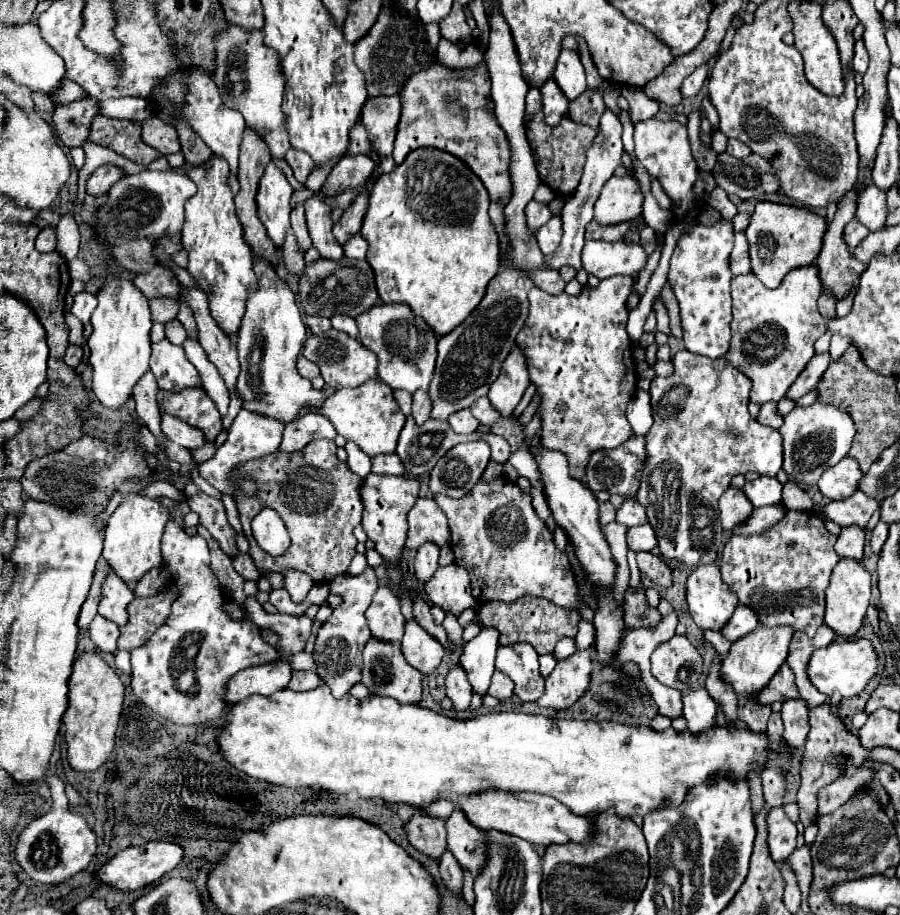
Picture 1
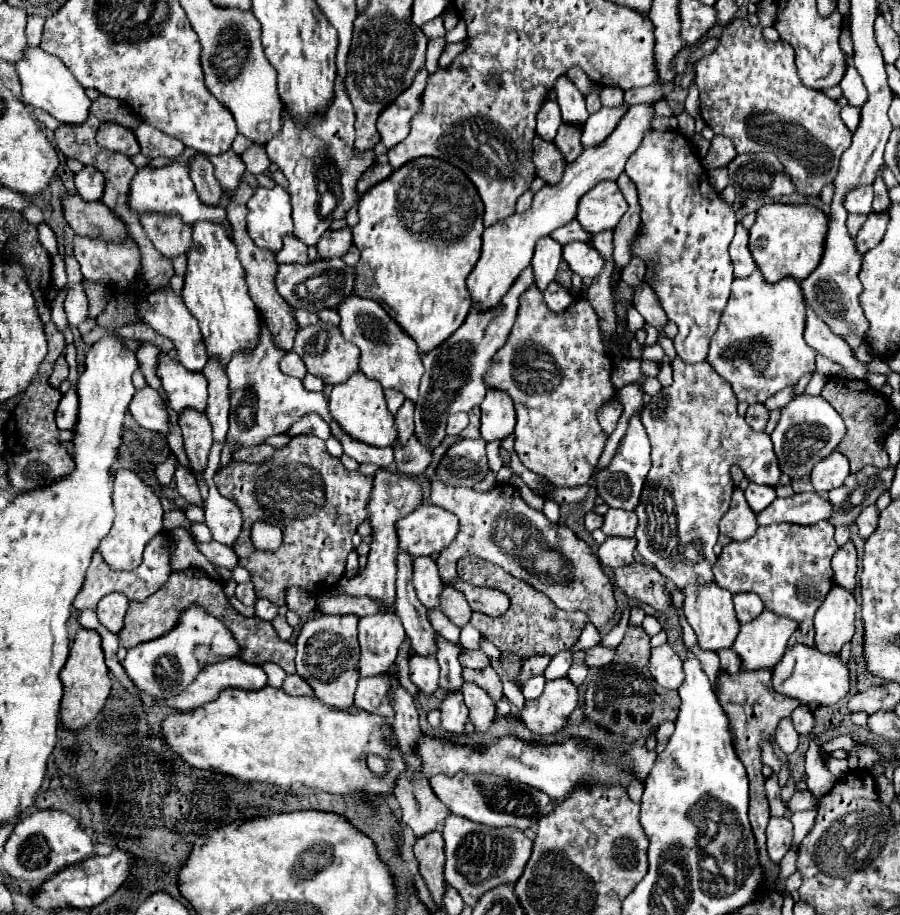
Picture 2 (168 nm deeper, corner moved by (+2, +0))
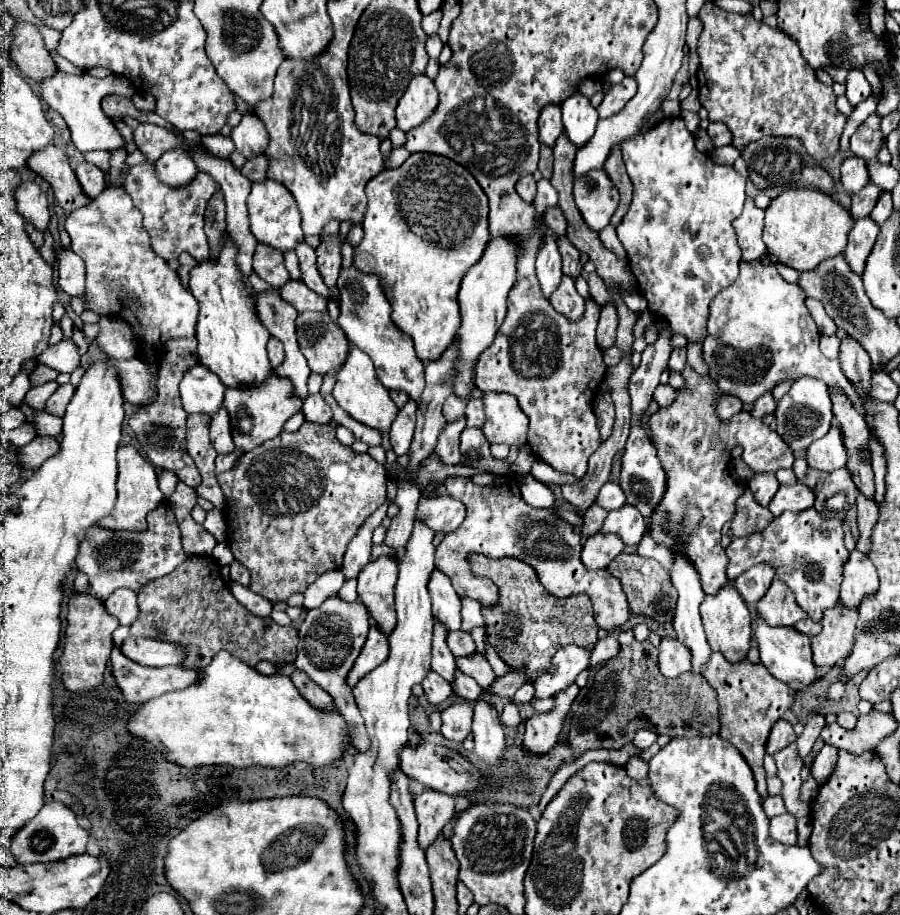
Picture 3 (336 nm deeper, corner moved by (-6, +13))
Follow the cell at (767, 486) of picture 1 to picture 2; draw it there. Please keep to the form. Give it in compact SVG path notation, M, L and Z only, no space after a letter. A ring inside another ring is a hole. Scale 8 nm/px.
M752 482L744 494L746 494L746 500L754 512L762 512L776 498L776 490L772 486L760 486L760 484L752 484Z

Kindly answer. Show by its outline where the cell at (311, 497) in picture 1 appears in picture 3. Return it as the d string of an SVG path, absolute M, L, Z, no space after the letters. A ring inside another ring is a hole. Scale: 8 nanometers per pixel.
M304 423L296 433L286 433L282 431L278 437L262 443L260 447L256 447L254 451L250 453L244 453L236 465L218 475L218 483L224 491L224 497L226 497L226 521L228 521L228 545L234 553L234 559L238 559L248 571L250 571L250 585L248 589L266 597L270 603L276 603L276 601L286 601L290 595L294 593L304 593L306 587L316 581L322 573L334 569L336 565L340 567L342 565L342 557L344 557L344 551L346 551L346 545L354 539L354 535L358 533L360 525L386 501L386 469L376 463L368 453L354 453L350 447L342 445L338 439L336 439L336 433L334 433L334 425L316 425L316 423Z

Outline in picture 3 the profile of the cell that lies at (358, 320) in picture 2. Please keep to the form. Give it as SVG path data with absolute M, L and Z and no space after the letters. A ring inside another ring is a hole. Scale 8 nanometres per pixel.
M354 265L342 267L338 277L340 291L340 317L338 323L346 331L352 345L362 349L374 363L376 375L388 389L404 389L412 401L420 403L424 391L424 363L414 353L414 343L408 335L396 329L390 319L392 307L374 275L356 271Z

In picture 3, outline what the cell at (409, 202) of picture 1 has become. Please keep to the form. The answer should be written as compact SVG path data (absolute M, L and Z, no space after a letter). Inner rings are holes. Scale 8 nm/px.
M412 153L404 165L384 169L366 185L368 209L364 215L364 239L354 249L354 265L362 273L376 273L392 305L392 321L416 347L422 363L436 361L452 345L460 327L458 289L464 273L480 261L488 243L488 199L468 169L452 159L432 153Z

